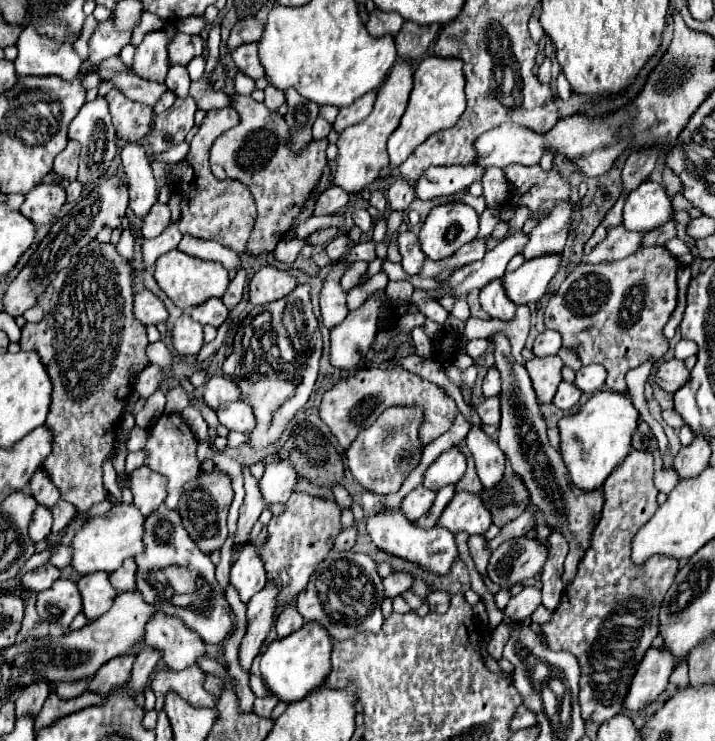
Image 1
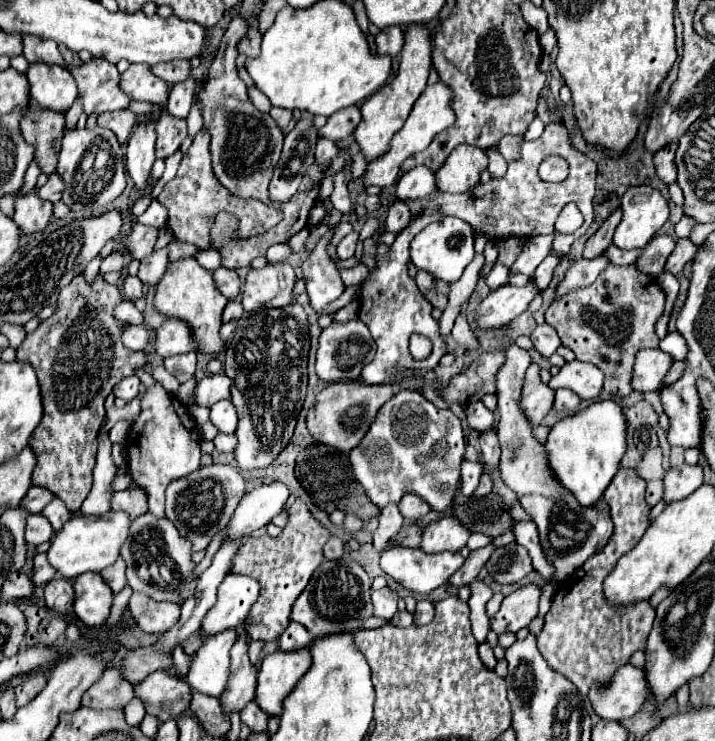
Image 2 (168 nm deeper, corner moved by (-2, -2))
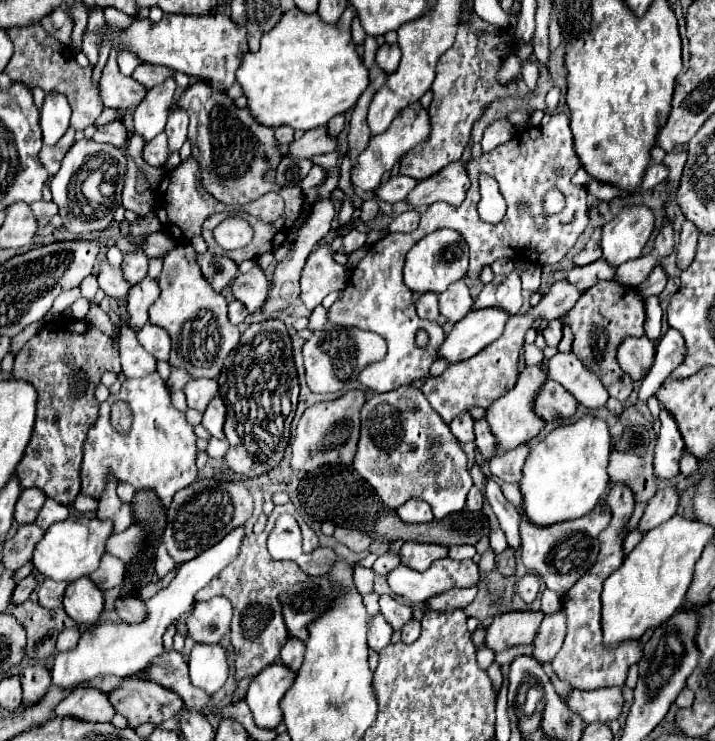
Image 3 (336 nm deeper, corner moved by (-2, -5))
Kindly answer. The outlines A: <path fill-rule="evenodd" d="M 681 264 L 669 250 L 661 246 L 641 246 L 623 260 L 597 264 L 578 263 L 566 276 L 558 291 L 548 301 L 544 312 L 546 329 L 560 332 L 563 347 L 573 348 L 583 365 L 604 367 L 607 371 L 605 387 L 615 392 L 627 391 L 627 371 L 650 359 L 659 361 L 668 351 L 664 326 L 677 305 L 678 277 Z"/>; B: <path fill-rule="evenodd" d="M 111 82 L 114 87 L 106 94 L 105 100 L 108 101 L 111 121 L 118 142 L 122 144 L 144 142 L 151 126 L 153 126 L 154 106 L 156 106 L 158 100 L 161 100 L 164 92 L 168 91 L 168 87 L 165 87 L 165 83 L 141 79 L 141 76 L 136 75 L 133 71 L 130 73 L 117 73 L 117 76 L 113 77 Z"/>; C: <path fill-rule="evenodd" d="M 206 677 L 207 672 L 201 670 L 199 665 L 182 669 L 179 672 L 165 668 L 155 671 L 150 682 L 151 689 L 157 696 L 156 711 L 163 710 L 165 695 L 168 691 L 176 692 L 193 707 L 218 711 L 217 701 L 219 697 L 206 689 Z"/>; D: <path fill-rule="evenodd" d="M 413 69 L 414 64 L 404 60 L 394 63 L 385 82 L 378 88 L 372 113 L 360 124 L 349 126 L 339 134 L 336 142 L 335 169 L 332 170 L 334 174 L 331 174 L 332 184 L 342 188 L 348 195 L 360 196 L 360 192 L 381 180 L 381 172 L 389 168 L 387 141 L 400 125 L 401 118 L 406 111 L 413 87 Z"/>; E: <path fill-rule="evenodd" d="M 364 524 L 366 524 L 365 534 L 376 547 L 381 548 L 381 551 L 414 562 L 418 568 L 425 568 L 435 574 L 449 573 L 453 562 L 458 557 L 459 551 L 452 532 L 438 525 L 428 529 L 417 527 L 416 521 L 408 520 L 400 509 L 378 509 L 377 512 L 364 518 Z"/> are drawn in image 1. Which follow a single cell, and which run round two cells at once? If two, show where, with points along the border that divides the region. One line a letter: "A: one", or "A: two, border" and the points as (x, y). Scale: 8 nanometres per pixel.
A: one
B: two, border (114, 87), (121, 90), (130, 99), (147, 104), (153, 108)
C: one
D: one
E: one

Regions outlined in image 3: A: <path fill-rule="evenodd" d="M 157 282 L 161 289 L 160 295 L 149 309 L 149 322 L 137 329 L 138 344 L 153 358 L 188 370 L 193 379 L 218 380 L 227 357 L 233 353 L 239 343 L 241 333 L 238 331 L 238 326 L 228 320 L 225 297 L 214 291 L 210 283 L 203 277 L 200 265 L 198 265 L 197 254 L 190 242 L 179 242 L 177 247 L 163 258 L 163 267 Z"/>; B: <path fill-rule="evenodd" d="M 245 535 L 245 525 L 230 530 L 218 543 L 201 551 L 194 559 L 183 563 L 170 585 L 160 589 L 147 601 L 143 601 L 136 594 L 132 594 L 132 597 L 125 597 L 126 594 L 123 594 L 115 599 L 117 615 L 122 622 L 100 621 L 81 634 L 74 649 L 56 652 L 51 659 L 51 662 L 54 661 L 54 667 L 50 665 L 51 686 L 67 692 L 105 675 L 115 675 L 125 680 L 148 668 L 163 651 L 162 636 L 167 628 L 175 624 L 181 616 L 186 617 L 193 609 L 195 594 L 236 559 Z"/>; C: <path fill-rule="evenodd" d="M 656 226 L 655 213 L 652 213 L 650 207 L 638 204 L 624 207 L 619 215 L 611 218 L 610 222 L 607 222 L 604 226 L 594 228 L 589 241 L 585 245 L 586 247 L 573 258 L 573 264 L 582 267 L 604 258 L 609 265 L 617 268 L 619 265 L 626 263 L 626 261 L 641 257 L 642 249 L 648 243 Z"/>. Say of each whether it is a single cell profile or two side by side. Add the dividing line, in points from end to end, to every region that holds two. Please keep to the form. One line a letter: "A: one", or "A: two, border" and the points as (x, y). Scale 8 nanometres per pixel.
A: two, border (149, 322), (161, 326), (169, 335), (171, 344), (169, 361)
B: two, border (147, 601), (146, 615), (143, 620), (136, 623), (122, 622)
C: two, border (603, 226), (600, 234), (600, 246), (603, 257)

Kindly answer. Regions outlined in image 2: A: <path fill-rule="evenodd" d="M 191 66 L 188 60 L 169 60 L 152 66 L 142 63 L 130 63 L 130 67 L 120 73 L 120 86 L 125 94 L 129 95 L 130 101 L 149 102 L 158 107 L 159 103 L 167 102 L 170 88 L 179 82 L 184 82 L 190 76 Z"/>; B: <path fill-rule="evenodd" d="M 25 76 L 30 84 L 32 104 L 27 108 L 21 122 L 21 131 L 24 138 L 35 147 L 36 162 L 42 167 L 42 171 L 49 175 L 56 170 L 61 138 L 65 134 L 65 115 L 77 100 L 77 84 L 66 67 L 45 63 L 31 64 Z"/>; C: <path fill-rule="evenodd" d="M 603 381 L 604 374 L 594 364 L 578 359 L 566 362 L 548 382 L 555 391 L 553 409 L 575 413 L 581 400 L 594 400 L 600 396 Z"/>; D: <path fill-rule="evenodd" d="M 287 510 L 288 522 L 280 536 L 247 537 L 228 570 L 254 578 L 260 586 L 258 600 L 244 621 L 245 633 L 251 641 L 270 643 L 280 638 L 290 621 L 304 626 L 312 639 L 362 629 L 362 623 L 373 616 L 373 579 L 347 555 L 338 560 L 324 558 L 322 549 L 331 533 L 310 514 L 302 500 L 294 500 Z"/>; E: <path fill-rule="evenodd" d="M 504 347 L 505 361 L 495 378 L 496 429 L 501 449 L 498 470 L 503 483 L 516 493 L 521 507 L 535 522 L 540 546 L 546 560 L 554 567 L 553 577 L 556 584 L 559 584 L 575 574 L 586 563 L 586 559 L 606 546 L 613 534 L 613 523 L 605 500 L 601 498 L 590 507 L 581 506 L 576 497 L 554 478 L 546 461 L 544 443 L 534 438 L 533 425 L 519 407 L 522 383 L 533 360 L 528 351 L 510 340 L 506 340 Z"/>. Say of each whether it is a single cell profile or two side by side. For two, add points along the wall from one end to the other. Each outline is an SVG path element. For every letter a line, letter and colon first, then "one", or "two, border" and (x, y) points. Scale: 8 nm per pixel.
A: two, border (150, 66), (149, 69), (170, 87)
B: two, border (32, 104), (34, 103), (37, 106), (64, 115)
C: two, border (555, 391), (559, 387), (565, 387), (571, 389), (581, 399)
D: two, border (324, 558), (311, 573), (304, 588), (294, 599), (289, 613), (291, 620)
E: one

